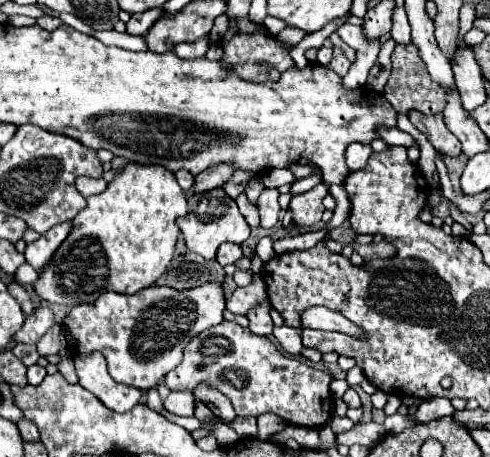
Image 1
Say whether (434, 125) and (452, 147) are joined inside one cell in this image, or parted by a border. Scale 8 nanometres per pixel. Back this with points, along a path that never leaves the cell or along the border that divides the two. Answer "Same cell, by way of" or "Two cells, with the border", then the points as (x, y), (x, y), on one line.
Same cell, by way of (440, 139)

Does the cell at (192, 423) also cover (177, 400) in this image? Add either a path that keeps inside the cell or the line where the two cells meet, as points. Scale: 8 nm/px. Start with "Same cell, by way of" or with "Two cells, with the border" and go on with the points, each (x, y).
Two cells, with the border (166, 411), (180, 417), (194, 416)

